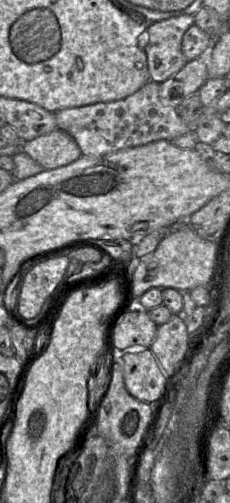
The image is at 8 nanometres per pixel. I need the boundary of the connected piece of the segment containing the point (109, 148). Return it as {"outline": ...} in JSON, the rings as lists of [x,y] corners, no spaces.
{"outline":[[[152,80],[126,98],[61,109],[54,114],[57,129],[71,135],[85,156],[101,156],[158,140],[173,141],[197,128],[197,118],[193,122],[185,122],[175,107],[162,102],[160,84]]]}

